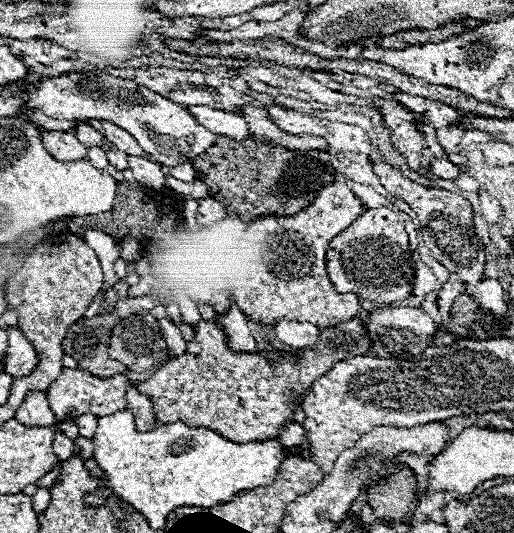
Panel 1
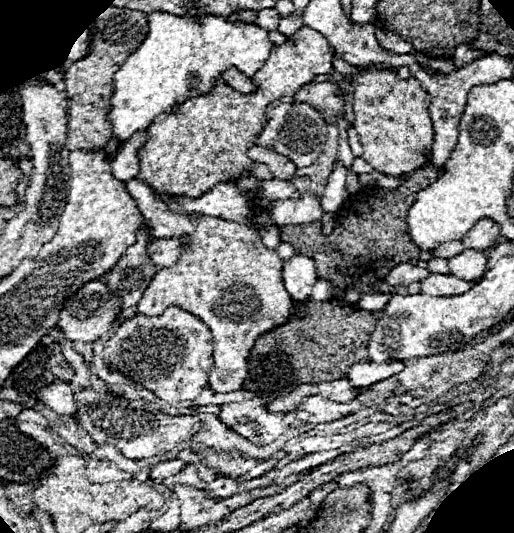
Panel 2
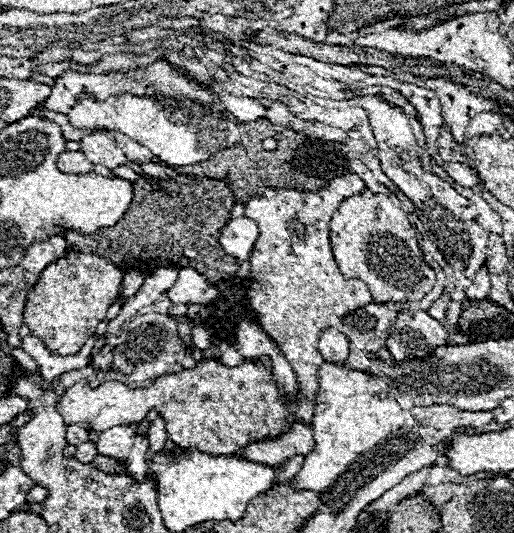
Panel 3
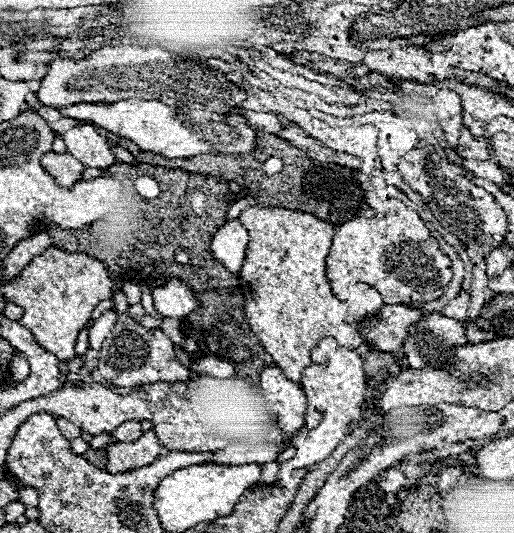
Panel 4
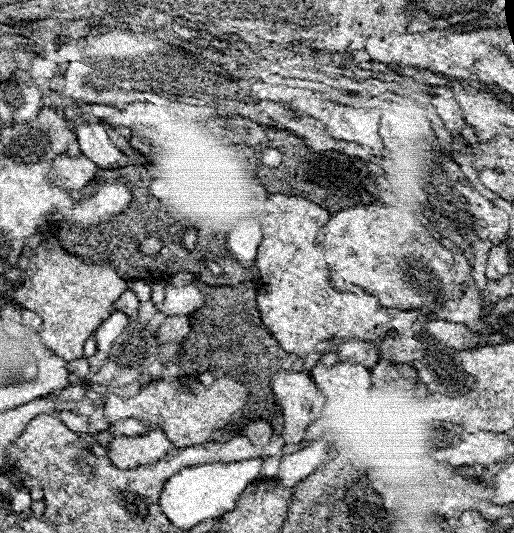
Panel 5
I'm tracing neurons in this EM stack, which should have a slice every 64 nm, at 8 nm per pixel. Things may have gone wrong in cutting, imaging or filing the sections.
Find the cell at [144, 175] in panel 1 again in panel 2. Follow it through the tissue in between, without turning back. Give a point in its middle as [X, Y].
[402, 275]

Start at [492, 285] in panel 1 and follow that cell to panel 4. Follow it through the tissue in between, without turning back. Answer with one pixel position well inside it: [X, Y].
[499, 260]

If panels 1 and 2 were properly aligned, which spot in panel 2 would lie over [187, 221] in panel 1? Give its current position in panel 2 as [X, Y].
[339, 262]

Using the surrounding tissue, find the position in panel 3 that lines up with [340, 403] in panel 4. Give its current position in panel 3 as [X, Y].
[342, 424]

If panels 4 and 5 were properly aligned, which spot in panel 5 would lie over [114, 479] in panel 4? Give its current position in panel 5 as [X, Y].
[120, 473]

